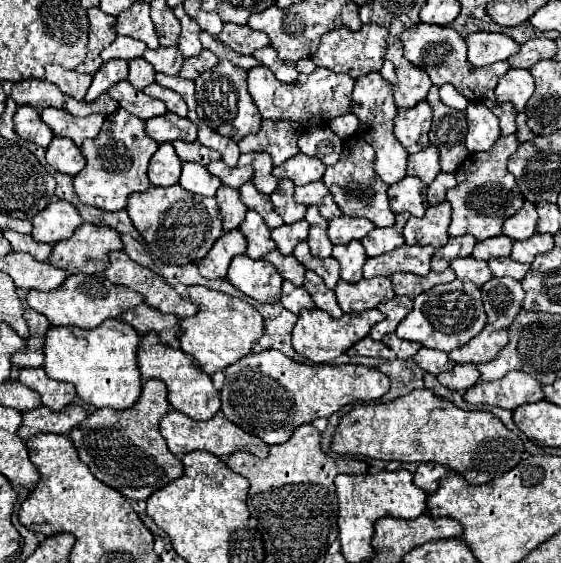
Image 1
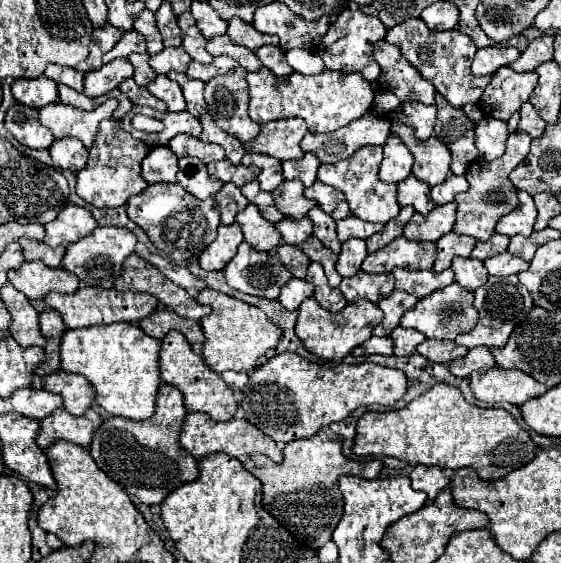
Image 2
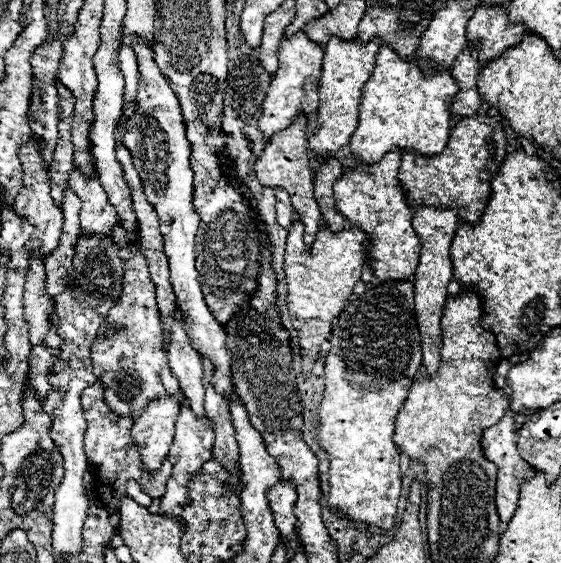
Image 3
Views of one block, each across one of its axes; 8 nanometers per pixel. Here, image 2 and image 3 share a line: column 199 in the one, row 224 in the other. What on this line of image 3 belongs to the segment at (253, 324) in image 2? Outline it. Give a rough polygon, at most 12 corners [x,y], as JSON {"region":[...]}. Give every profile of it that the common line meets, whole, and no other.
{"region":[[290,226],[286,306],[308,378],[366,262],[366,234]]}

